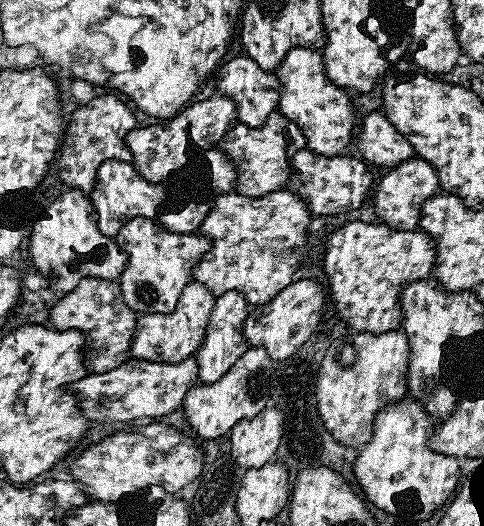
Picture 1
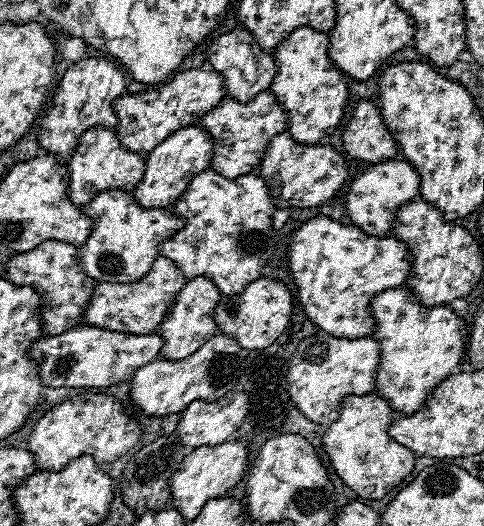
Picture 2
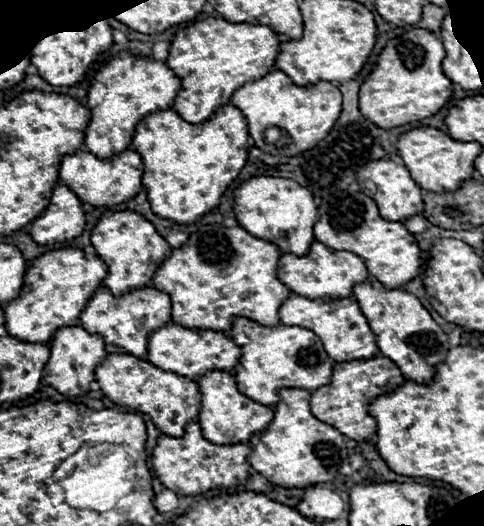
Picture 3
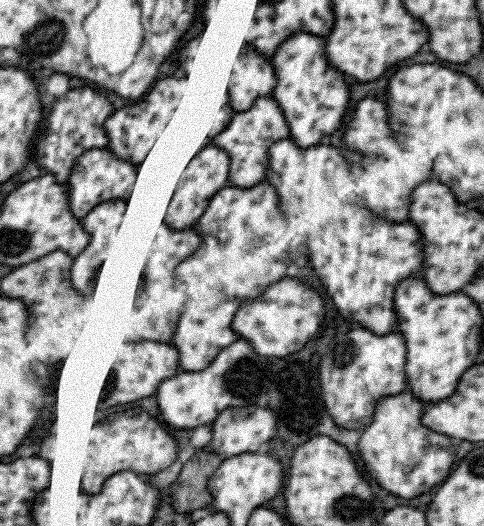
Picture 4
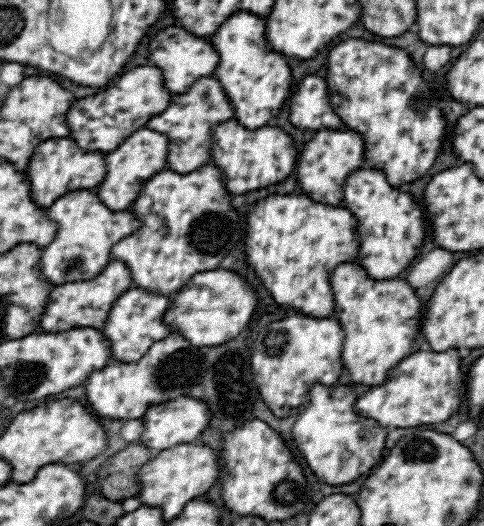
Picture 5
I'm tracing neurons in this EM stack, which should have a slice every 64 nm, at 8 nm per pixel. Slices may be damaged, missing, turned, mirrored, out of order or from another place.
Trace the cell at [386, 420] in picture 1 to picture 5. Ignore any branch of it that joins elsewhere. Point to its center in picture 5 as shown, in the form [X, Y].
[340, 446]

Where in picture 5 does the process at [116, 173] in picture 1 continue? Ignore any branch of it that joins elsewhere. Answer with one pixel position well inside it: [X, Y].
[59, 167]

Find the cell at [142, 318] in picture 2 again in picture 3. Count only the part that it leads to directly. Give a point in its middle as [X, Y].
[343, 328]

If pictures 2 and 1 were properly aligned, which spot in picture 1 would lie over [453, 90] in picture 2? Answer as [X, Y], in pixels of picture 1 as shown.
[451, 90]

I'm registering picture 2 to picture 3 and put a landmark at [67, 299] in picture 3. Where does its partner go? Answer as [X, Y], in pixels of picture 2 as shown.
[292, 92]

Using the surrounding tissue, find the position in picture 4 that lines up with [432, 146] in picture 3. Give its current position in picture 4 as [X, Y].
[264, 485]

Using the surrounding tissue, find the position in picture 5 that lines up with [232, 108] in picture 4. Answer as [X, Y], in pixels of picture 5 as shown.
[174, 89]

